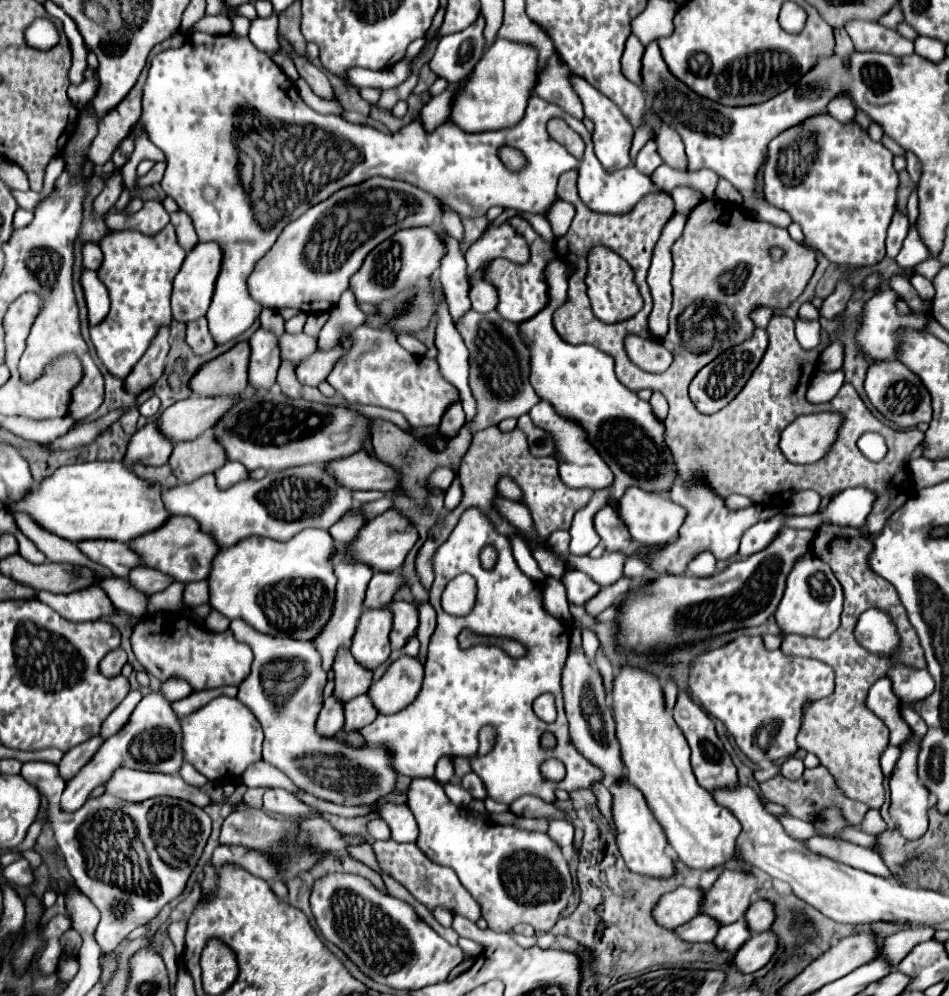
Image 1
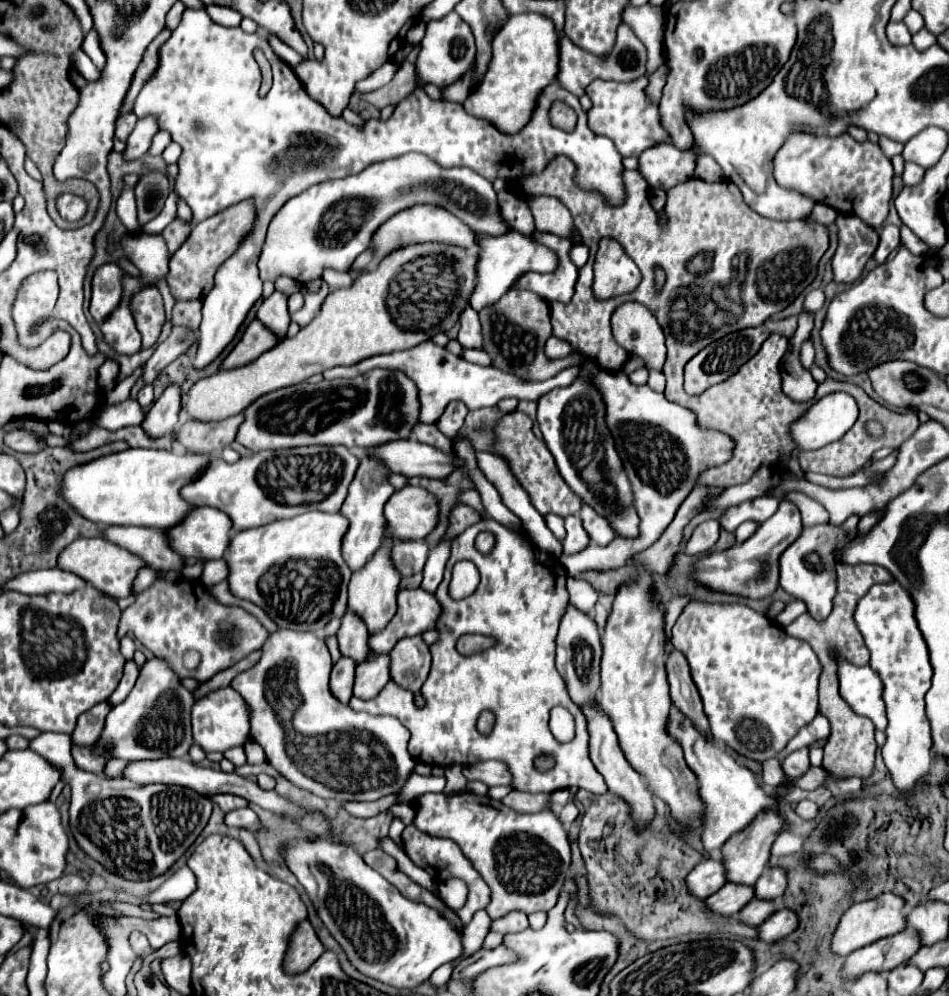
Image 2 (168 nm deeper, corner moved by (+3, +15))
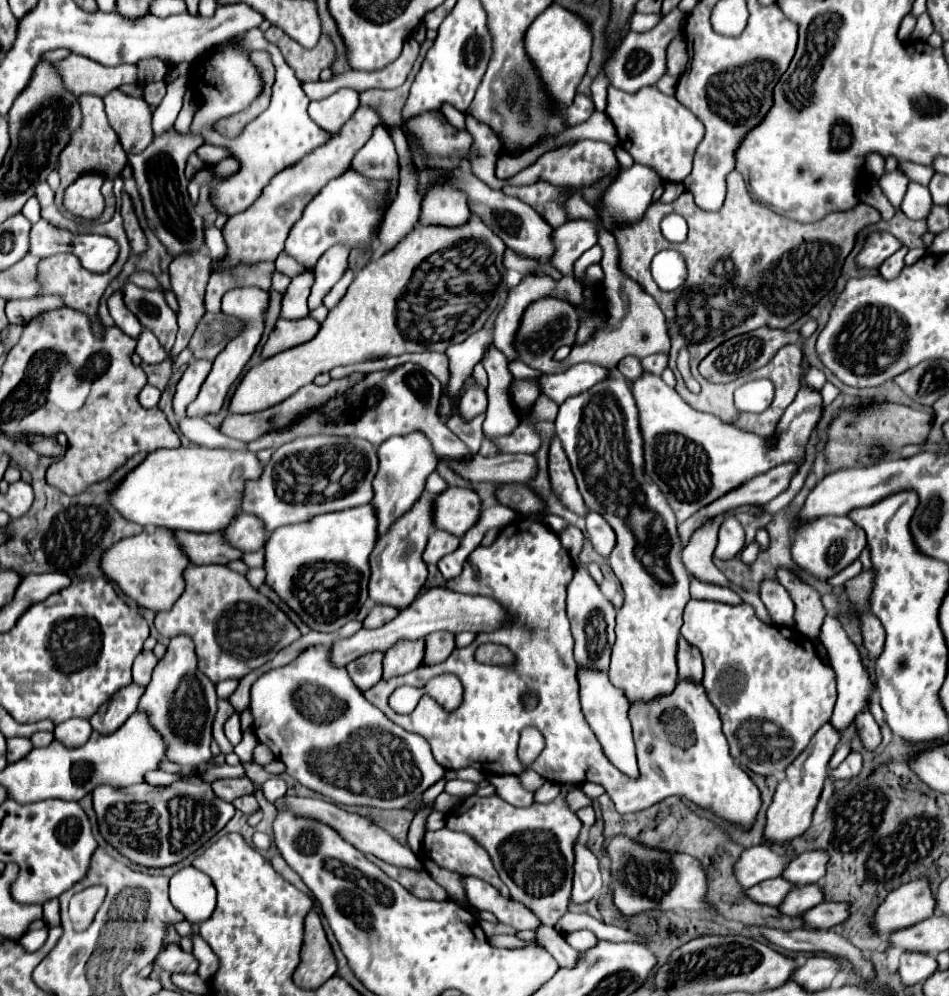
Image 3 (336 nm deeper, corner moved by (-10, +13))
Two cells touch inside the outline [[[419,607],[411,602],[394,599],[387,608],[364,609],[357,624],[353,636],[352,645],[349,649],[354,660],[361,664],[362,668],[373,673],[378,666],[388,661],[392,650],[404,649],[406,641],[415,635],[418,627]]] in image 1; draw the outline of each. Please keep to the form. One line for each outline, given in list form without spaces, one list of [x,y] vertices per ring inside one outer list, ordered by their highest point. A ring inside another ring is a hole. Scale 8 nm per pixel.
[[[394,599],[387,606],[391,612],[391,632],[389,639],[391,651],[404,649],[406,641],[415,635],[418,627],[419,607],[411,602]]]
[[[364,609],[349,649],[362,668],[373,673],[388,661],[391,653],[390,609]]]

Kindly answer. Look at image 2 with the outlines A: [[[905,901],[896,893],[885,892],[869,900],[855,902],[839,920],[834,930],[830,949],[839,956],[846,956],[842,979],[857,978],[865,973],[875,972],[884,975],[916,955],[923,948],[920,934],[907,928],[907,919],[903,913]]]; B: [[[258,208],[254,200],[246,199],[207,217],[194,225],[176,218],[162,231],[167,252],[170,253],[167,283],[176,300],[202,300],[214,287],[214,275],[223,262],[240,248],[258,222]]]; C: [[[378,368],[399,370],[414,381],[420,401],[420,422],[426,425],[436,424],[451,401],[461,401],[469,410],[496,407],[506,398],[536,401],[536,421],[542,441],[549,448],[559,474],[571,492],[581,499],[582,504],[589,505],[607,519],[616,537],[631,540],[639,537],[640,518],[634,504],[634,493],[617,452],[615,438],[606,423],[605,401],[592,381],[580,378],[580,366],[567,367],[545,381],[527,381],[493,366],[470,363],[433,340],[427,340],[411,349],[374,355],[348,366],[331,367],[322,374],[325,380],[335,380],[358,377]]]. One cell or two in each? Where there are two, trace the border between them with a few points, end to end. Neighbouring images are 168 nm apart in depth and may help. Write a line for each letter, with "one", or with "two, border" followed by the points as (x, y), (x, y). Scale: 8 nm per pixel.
A: two, border (906, 928), (873, 940), (860, 948), (852, 950), (846, 956)
B: two, border (193, 225), (188, 237), (170, 256)
C: two, border (579, 378), (571, 384), (549, 390), (536, 401)

